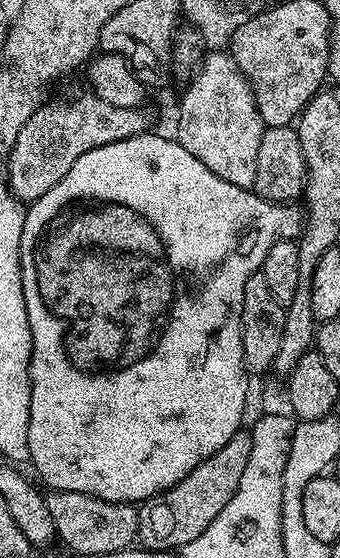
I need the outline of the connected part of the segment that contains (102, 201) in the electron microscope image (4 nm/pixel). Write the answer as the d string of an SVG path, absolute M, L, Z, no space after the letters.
M145 133L135 135L126 141L114 141L110 145L102 145L102 149L90 149L90 153L82 153L74 165L70 165L70 173L54 185L42 197L38 197L35 203L27 208L24 224L22 225L22 241L20 242L20 272L22 273L22 293L26 301L26 317L30 321L30 337L32 338L32 356L28 366L28 379L32 383L30 389L30 463L36 466L42 482L52 491L73 491L74 493L86 493L87 495L99 495L111 503L131 503L139 505L144 500L178 485L182 477L186 477L206 457L218 453L230 437L234 437L236 431L241 430L244 419L244 402L248 399L249 372L244 365L244 354L242 353L242 337L240 336L240 318L242 317L242 293L246 281L251 275L257 274L264 263L266 253L270 253L270 245L280 239L299 240L300 233L304 229L304 212L299 206L285 205L282 203L269 203L257 195L255 191L247 187L230 185L230 181L222 181L218 173L210 173L194 153L182 149L182 145L175 138L164 135L152 135Z

